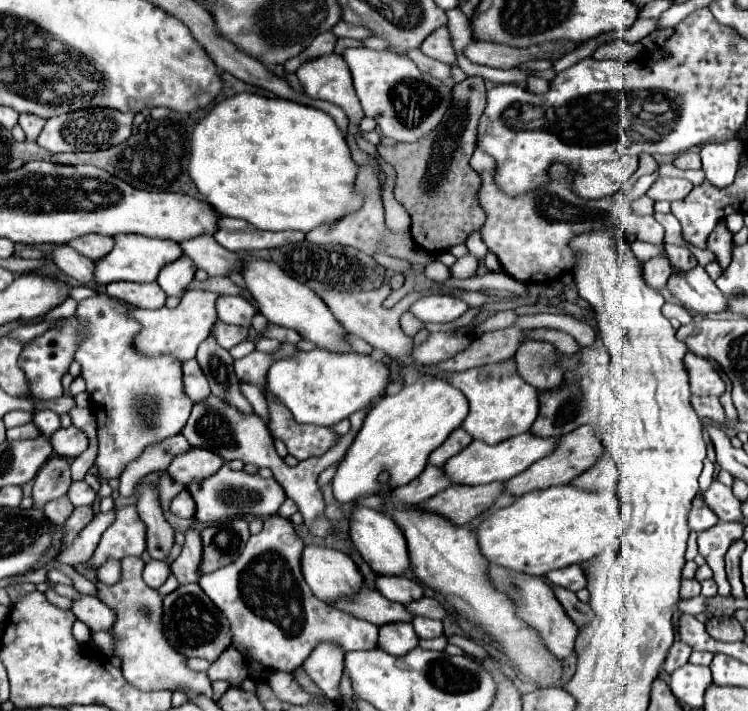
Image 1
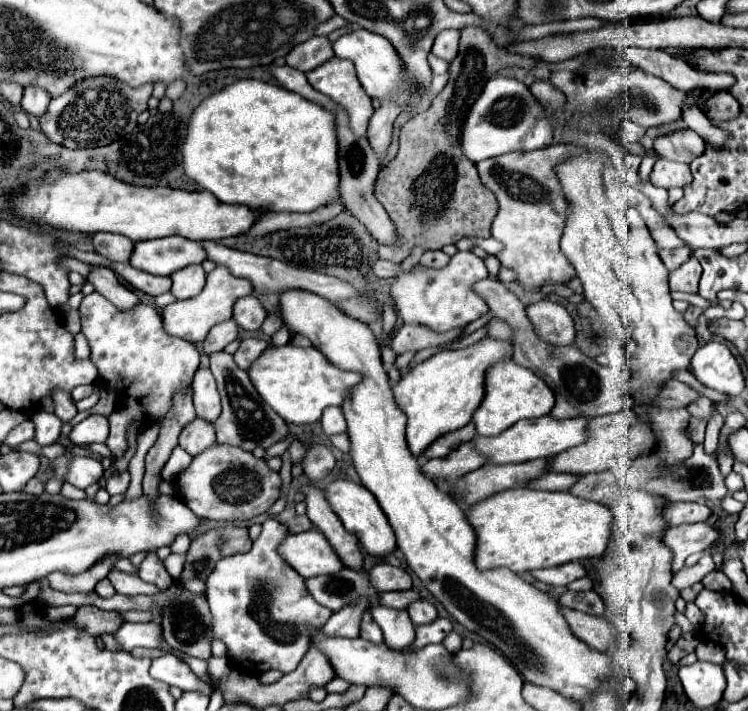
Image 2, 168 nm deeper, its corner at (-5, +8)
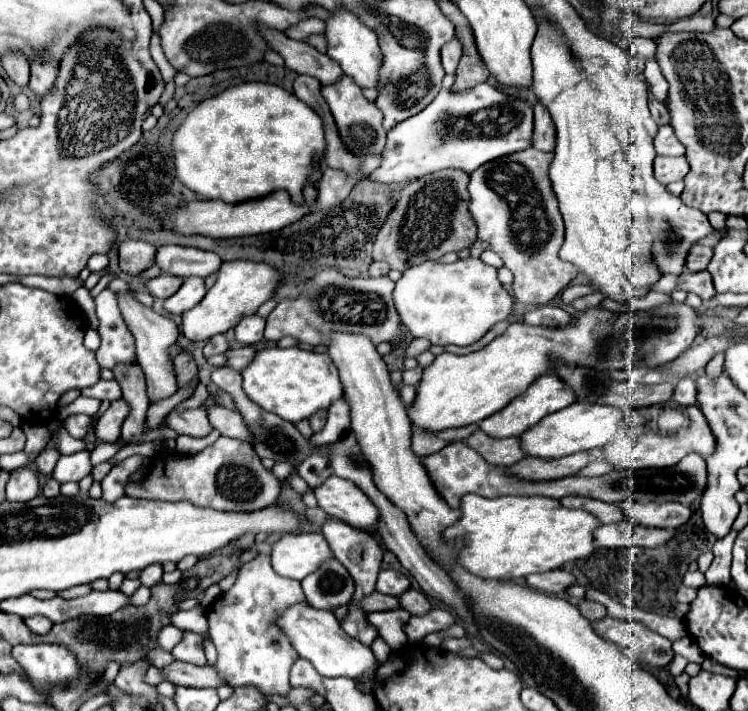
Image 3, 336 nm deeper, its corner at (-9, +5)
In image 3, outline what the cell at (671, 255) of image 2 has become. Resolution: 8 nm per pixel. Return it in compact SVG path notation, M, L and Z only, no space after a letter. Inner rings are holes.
M693 245L685 257L685 269L687 271L703 271L709 263L709 257L713 255L711 247L701 247L701 245Z

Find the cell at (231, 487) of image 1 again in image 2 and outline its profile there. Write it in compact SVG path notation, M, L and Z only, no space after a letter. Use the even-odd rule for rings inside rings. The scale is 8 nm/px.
M217 444L203 454L197 454L189 468L177 474L175 484L177 498L181 498L199 518L235 522L265 514L279 498L281 476L269 470L267 462L255 458L251 452L245 452L239 446Z

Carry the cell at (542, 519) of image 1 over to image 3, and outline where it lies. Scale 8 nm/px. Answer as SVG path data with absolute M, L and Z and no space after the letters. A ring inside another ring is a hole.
M465 495L461 499L461 519L445 529L445 539L467 539L467 547L459 551L459 563L483 579L523 579L531 573L551 571L569 561L587 559L595 551L593 531L601 525L593 513L585 509L567 509L557 499L549 497L481 497Z

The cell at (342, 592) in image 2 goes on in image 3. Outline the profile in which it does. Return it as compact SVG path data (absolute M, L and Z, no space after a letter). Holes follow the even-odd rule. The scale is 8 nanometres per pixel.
M329 559L315 573L305 577L301 585L309 605L325 611L335 611L337 607L347 605L355 591L351 575L337 559Z

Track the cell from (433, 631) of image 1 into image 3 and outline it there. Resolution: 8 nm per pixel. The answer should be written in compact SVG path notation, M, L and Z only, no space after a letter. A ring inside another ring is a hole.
M409 589L405 595L399 597L399 601L401 601L403 609L407 609L411 615L417 615L417 617L431 611L429 599L421 591L415 591L415 589Z

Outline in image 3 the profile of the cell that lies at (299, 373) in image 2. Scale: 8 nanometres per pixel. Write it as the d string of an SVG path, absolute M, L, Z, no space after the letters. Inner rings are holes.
M265 347L257 351L255 359L243 369L243 391L259 407L283 417L285 421L299 423L309 419L319 409L343 397L341 387L335 387L335 365L325 353L313 353L299 347Z

